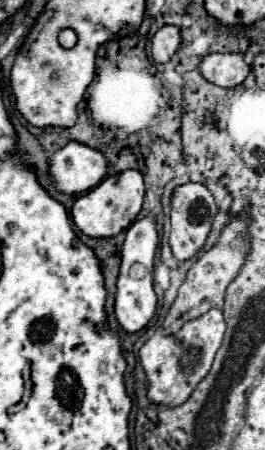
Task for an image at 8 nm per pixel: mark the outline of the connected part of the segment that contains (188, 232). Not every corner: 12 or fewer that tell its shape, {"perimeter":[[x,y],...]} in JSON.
{"perimeter":[[203,184],[173,190],[169,246],[193,258],[209,236],[217,204]]}

